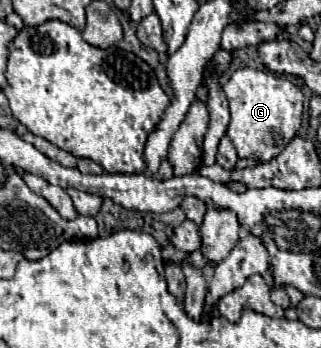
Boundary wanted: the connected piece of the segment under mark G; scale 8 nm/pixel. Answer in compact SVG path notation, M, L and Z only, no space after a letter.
M240 68L230 76L222 90L230 102L232 114L226 134L234 142L240 158L268 162L284 150L292 136L296 136L302 120L304 94L286 78L254 68Z

